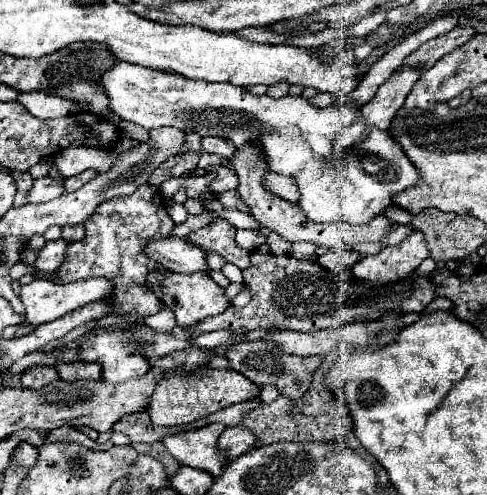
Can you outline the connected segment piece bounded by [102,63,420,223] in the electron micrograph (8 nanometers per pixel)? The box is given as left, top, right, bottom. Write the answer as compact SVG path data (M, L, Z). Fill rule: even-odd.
M118 63L114 69L106 71L102 77L102 85L110 97L110 107L116 115L120 115L126 121L132 121L144 129L156 129L156 127L178 127L186 133L198 133L200 137L220 137L234 143L236 149L242 149L246 145L258 145L262 149L262 157L266 165L280 173L288 175L296 181L300 199L298 207L304 211L304 215L314 223L368 223L372 217L380 215L388 205L392 205L392 197L412 185L420 179L416 169L412 169L412 163L404 155L400 143L388 135L386 131L372 129L368 139L362 143L356 143L348 147L342 155L334 153L334 141L344 131L344 127L352 125L360 117L360 107L314 107L306 97L294 97L284 95L280 99L272 99L268 95L252 95L242 87L228 85L228 83L208 83L208 81L194 81L180 75L156 71L156 69L144 69L142 65L132 63Z

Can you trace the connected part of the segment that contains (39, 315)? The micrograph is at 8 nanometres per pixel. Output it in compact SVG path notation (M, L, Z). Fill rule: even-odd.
M100 277L100 279L84 279L84 281L76 281L76 283L52 283L52 281L44 281L44 279L36 279L28 285L20 285L20 293L18 297L22 299L22 305L26 309L26 323L30 325L42 325L48 323L52 319L64 317L66 313L90 303L90 301L98 301L108 297L114 291L112 281Z

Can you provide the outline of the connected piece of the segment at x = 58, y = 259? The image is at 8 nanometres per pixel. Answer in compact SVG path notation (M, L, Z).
M56 239L56 241L46 241L44 249L40 251L34 267L38 271L56 271L66 255L66 249L68 249L68 241L64 239Z

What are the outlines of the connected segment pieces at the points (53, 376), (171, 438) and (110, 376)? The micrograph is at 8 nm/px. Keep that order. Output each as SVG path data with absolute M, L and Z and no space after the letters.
M32 367L28 369L24 375L22 375L22 385L24 389L30 389L30 391L40 391L42 387L50 385L50 383L58 383L60 381L60 375L54 367Z
M212 423L200 429L180 431L162 437L164 447L172 457L176 457L182 465L204 469L214 477L220 475L220 469L226 465L224 455L216 451L218 435L224 431L224 425Z
M98 335L82 343L80 359L100 363L104 369L102 379L120 385L144 377L150 369L146 357L132 357L136 345L132 335Z

